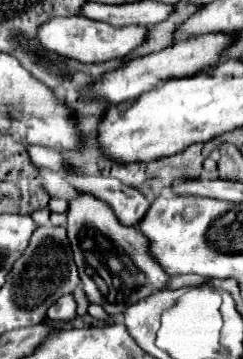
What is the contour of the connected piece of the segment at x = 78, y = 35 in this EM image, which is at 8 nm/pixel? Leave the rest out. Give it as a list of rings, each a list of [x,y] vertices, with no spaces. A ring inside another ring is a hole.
[[[67,16],[67,18],[51,18],[43,26],[37,28],[37,42],[43,50],[55,52],[63,58],[73,58],[79,62],[107,62],[115,58],[123,58],[129,54],[137,44],[145,38],[143,26],[123,26],[113,28],[105,22],[95,22],[81,16]]]

